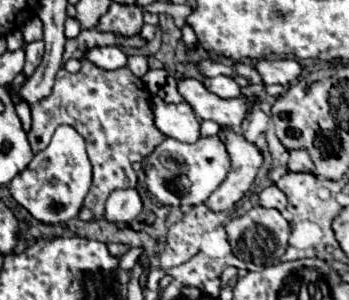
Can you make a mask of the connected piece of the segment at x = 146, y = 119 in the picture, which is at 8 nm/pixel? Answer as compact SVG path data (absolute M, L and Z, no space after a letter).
M82 60L80 72L70 74L68 70L60 70L50 96L30 106L32 128L28 132L28 140L34 152L40 152L48 146L54 130L60 124L72 126L86 140L94 182L84 206L92 210L96 220L104 216L104 202L112 190L136 188L136 172L132 164L136 160L144 160L164 140L164 134L154 126L152 104L148 96L150 94L144 82L128 68L102 70L88 60Z

